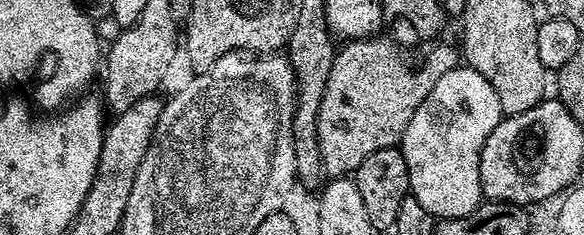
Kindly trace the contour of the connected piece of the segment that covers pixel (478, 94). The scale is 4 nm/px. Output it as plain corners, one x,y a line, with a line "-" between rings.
458,67
447,71
435,87
431,87
431,95
419,103
419,111
411,115
411,123
407,123
407,131
401,136
400,151
407,163
409,191
434,219
450,217
466,217
471,215
483,203
481,192
481,176
479,163
481,152
487,143
487,135
495,131
495,127
503,119
499,105
499,96
491,83
479,73
468,67

